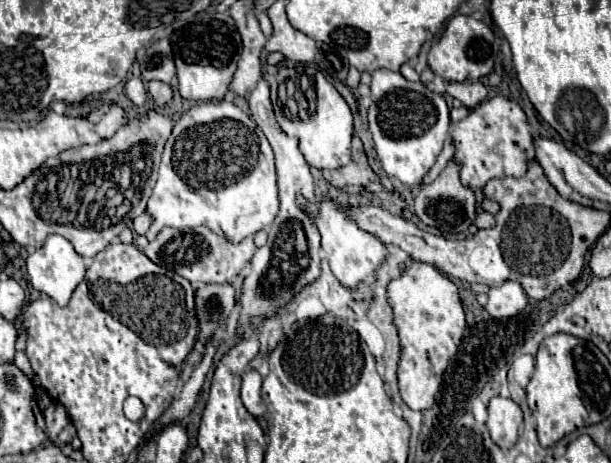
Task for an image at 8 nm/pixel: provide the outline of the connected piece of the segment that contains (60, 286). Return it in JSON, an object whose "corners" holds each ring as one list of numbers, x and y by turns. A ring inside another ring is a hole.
{"corners":[[50,235,44,243,44,247,32,251,26,259,26,267,28,267,28,275,30,275,30,283,36,291,44,291,48,297,52,297,58,305,66,305,72,291,76,289,76,285,84,279,86,273,86,265,84,259,74,251,72,243,68,239,64,239,62,235]]}

